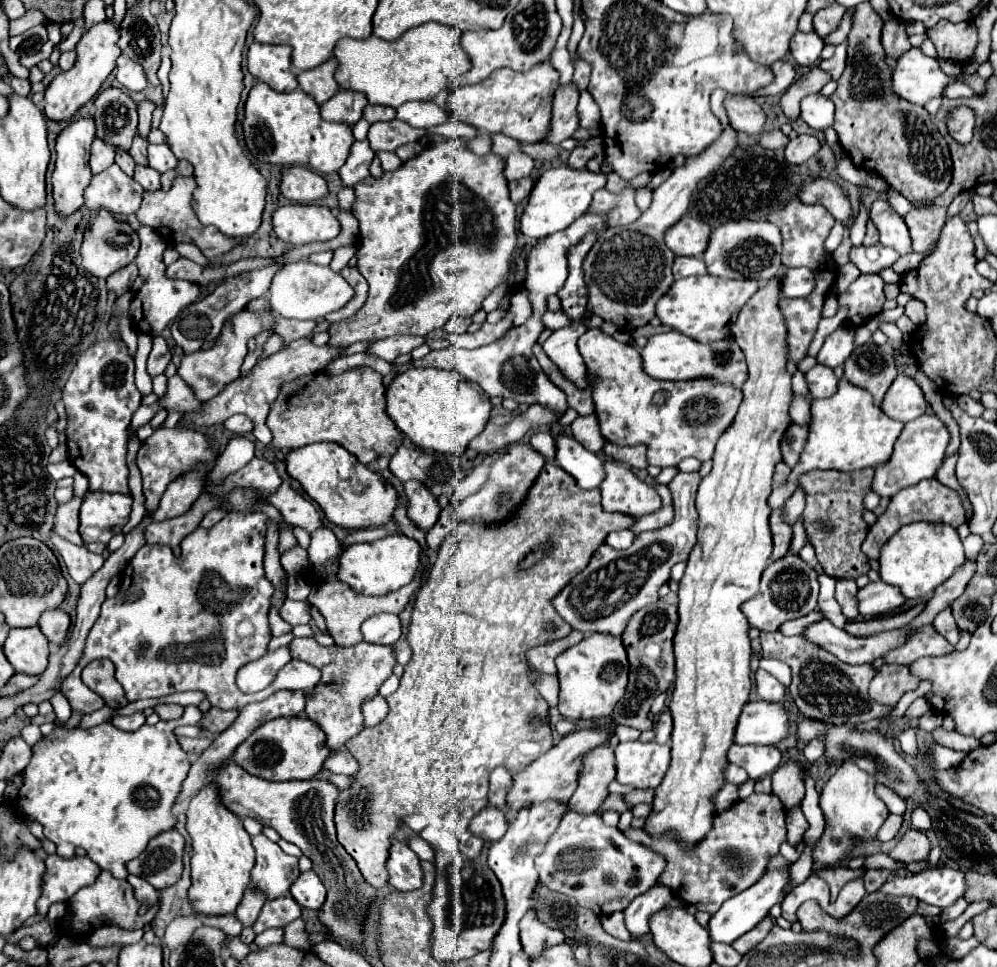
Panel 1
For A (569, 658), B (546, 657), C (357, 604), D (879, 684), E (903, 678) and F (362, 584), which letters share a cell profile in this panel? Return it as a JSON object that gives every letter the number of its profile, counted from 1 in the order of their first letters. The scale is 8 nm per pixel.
{"A":1,"B":2,"C":3,"D":4,"E":4,"F":5}

